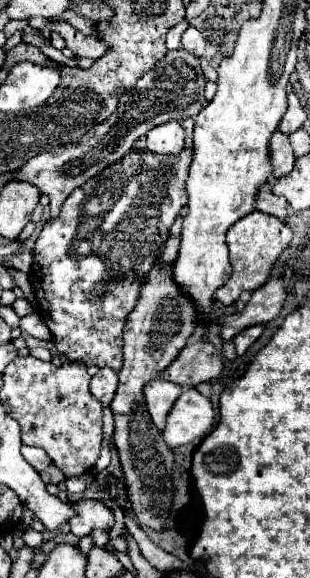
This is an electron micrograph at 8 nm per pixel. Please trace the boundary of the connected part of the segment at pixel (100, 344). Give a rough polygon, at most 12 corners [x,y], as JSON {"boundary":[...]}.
{"boundary":[[131,149],[75,189],[29,279],[55,349],[123,367],[139,287],[187,205]]}

